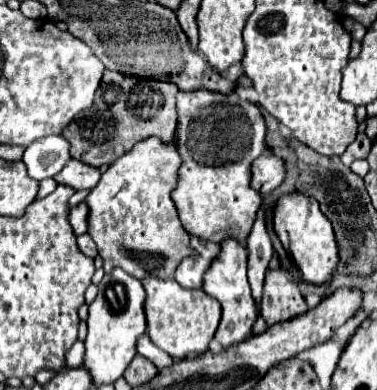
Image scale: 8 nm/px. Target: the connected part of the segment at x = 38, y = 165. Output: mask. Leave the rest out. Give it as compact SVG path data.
M42 136L26 148L22 160L34 180L44 180L62 170L70 160L70 148L62 136Z

